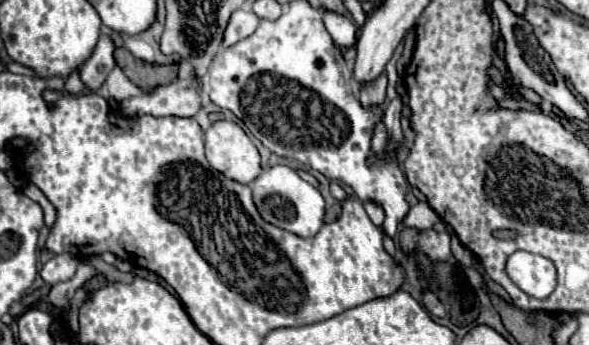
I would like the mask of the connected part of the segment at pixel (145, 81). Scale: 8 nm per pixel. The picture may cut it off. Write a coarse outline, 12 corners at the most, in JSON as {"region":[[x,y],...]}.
{"region":[[125,47],[115,61],[141,89],[153,91],[177,77],[173,65],[135,59]]}

